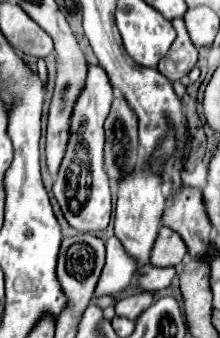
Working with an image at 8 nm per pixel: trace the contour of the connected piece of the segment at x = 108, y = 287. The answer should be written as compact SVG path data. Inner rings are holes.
M118 237L106 241L106 265L94 295L114 295L130 285L136 271L136 261L124 251Z

